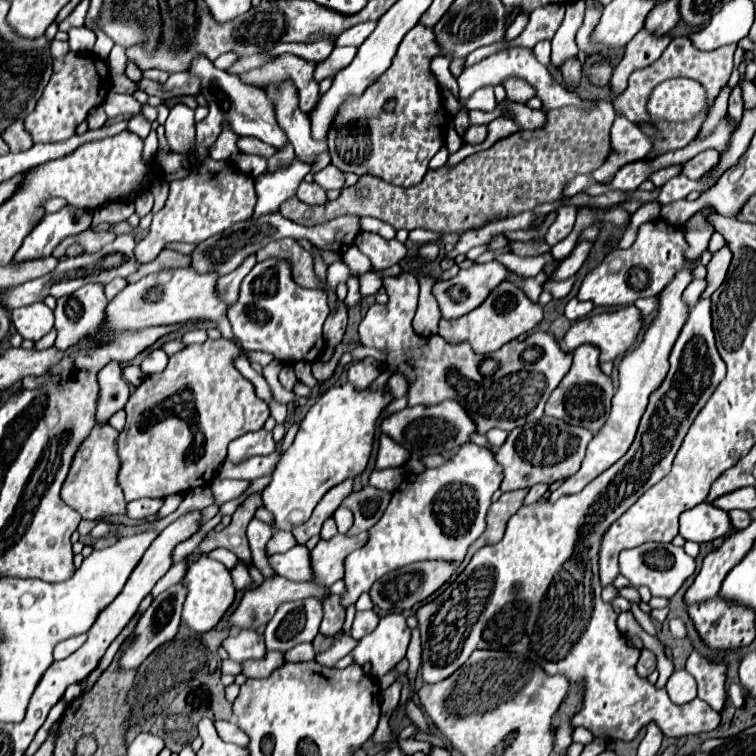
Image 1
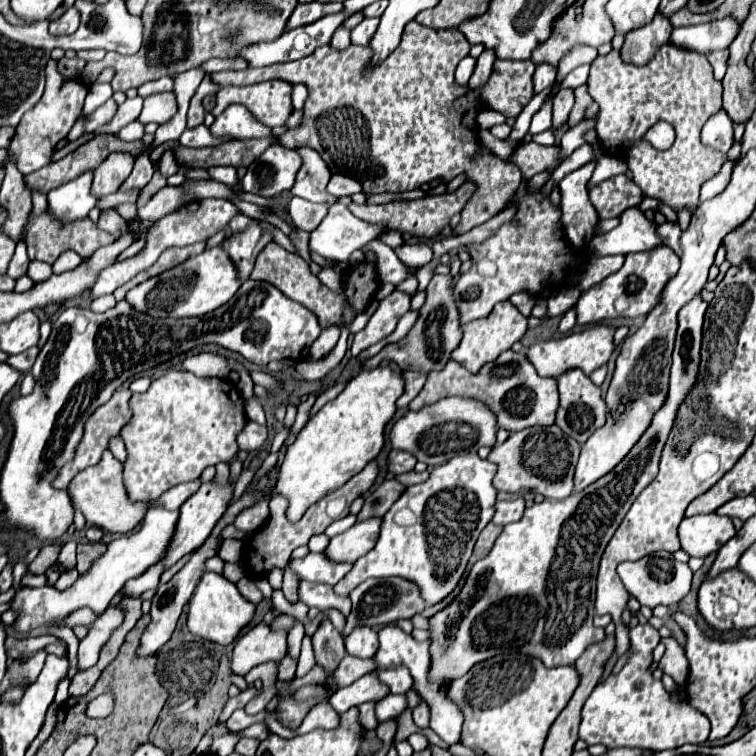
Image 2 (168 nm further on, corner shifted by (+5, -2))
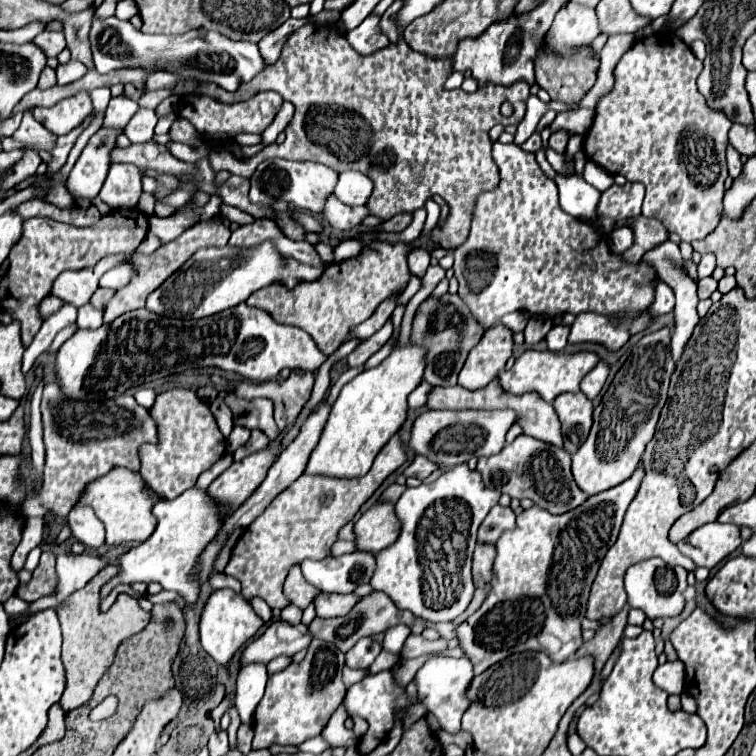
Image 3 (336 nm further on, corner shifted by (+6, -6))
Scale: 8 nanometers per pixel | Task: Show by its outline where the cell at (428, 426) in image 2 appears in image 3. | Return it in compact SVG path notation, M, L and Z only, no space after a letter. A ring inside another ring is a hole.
M426 410L412 426L408 446L440 468L452 468L460 462L468 462L472 456L494 456L504 446L504 436L514 424L516 414L512 410ZM452 420L460 420L452 424Z

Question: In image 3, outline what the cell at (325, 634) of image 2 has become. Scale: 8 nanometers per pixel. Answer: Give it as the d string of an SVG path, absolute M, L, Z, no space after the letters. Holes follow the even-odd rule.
M314 638L302 664L290 664L286 670L268 678L266 694L254 712L252 748L268 748L270 744L300 744L322 732L332 712L342 704L346 686L342 684L344 654L334 644Z

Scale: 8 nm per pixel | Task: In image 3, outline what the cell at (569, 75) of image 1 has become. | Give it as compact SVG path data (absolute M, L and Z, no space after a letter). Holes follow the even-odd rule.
M556 130L556 132L552 132L552 136L548 138L548 146L554 148L556 152L560 152L560 154L564 152L566 142L568 142L568 130Z

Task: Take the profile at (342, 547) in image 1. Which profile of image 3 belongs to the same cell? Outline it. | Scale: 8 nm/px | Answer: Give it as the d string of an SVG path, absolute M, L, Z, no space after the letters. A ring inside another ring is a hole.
M374 504L368 512L364 512L354 524L354 536L356 550L360 552L376 554L394 544L398 538L398 518L394 514L394 504Z

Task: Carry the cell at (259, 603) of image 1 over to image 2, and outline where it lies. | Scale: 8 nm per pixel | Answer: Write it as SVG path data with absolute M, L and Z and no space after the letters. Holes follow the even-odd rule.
M301 582L299 586L299 598L301 602L305 602L307 606L315 606L317 610L339 610L341 614L349 614L351 610L351 600L349 598L341 598L333 592L331 586L327 584L313 584L313 582Z

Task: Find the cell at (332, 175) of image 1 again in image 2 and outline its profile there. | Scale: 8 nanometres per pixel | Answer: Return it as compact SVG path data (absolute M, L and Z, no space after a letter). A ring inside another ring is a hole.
M333 174L327 186L327 192L333 196L353 196L357 192L361 192L363 186L359 180L351 178L351 176L343 176L343 174Z

